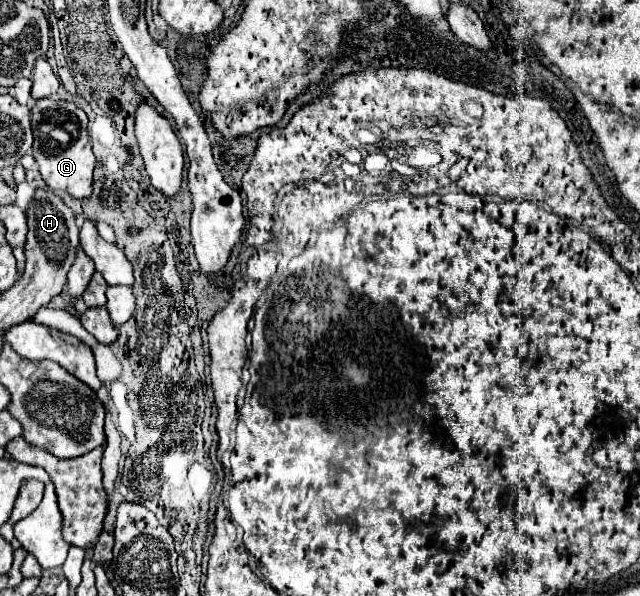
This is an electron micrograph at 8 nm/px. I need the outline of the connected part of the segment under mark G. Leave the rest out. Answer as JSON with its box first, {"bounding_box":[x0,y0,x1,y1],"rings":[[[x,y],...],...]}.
{"bounding_box":[31,100,95,198],"rings":[[[37,100],[31,108],[31,124],[33,124],[33,156],[39,164],[39,172],[49,188],[65,190],[73,198],[91,196],[93,184],[93,168],[95,156],[91,150],[91,140],[87,136],[87,114],[77,108],[73,102],[65,100]]]}

